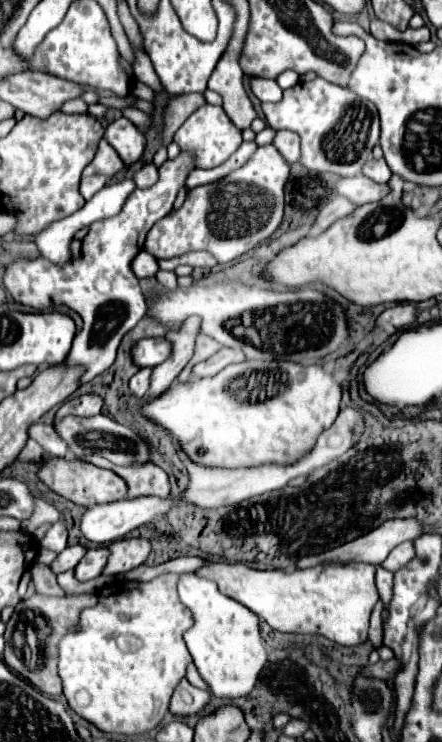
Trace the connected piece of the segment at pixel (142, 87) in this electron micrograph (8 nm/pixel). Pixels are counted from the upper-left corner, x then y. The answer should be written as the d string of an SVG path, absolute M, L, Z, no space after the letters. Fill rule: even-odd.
M135 81L131 88L131 93L139 99L151 101L154 98L154 91L144 83Z

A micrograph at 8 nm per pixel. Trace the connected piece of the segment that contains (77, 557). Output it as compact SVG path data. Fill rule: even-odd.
M80 544L68 546L68 548L66 548L64 552L60 552L58 558L52 562L52 570L54 570L56 574L66 572L66 570L74 568L74 566L82 560L82 556L86 556L86 548L84 548L84 546L80 546Z

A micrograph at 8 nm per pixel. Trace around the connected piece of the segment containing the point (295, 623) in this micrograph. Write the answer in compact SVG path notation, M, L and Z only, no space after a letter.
M212 562L198 570L200 576L210 578L218 584L220 592L234 598L236 602L250 608L258 618L266 620L270 628L278 632L294 632L294 634L322 634L328 640L334 640L342 646L358 646L368 640L368 620L372 614L374 604L378 602L378 590L374 582L376 566L372 564L324 564L306 570L254 570L246 564L226 564L226 562Z

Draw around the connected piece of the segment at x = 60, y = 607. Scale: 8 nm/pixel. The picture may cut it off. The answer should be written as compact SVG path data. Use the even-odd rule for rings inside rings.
M34 594L32 598L22 600L6 624L4 662L12 670L16 670L20 676L28 678L44 694L50 694L50 696L62 694L62 682L56 672L58 640L78 620L78 614L84 608L94 606L96 602L98 600L94 594L74 594L74 596L64 596L64 598L50 598L50 596Z

